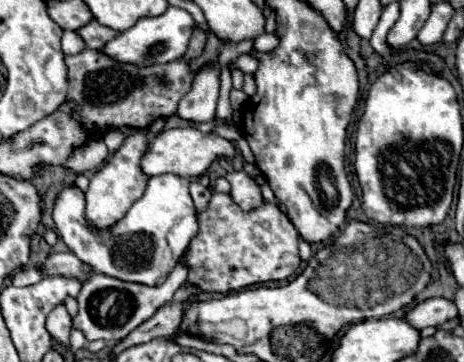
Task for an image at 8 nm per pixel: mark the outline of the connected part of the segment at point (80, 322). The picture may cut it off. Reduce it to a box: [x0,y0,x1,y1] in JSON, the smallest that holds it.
[73,264,187,342]

